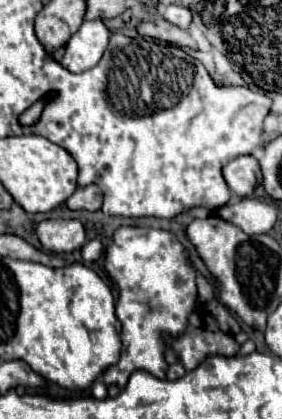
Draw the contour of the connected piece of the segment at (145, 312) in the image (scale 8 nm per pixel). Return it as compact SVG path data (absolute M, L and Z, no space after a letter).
M122 226L116 230L112 246L106 248L104 266L120 288L116 314L122 322L122 356L118 364L102 372L102 382L124 388L134 370L146 370L156 378L164 378L168 364L164 364L166 346L162 332L182 334L188 314L196 306L196 272L188 264L188 254L176 236L166 230Z

